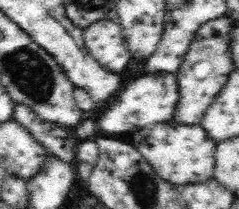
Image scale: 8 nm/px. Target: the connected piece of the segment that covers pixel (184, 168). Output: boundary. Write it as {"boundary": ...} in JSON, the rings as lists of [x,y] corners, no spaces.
{"boundary":[[[157,124],[157,128],[141,128],[131,134],[131,142],[155,172],[165,181],[180,188],[182,185],[207,182],[213,178],[213,152],[215,142],[205,134],[201,126],[181,126],[181,124]]]}

